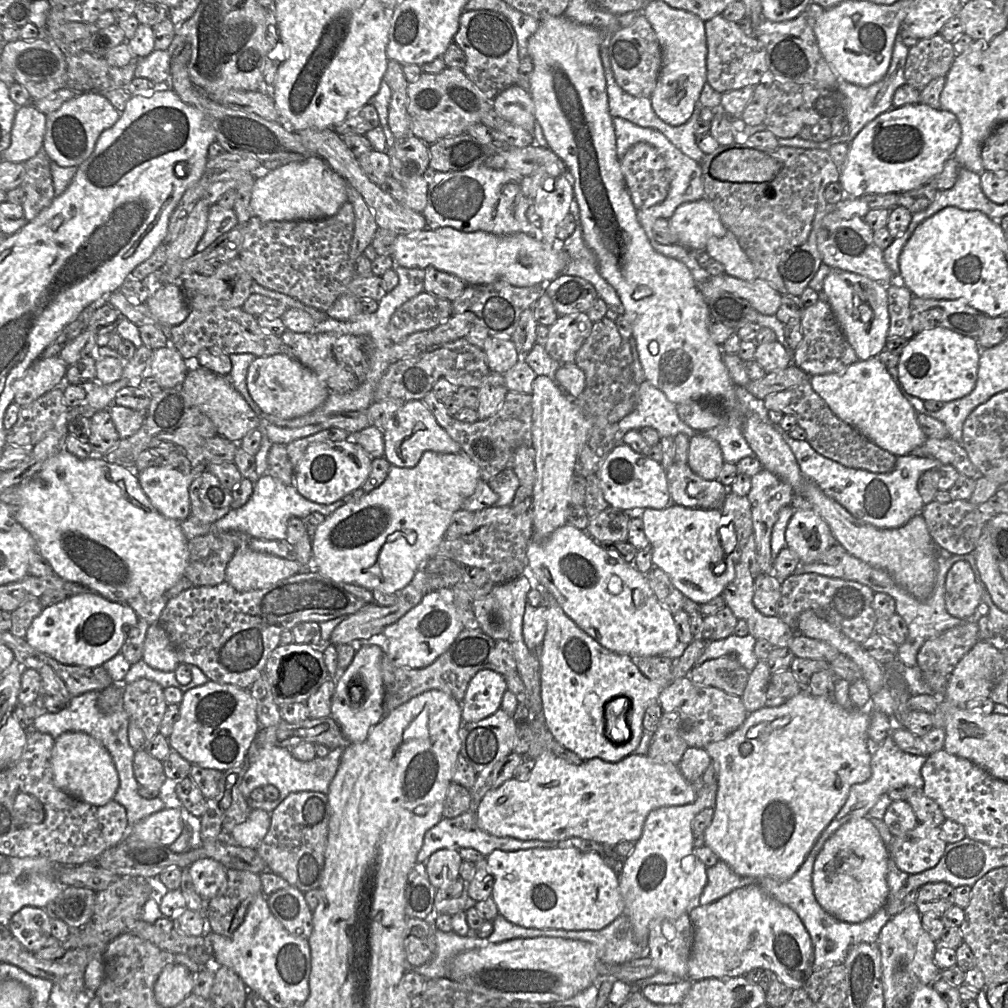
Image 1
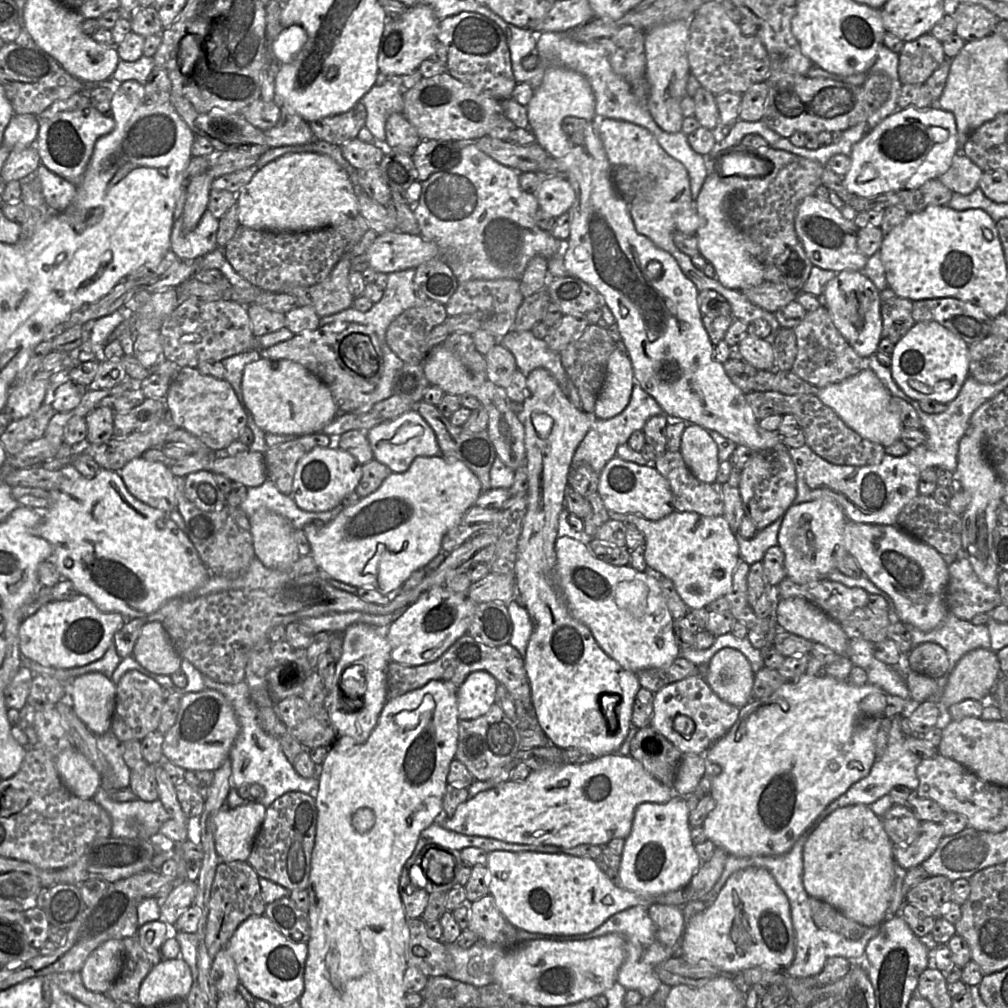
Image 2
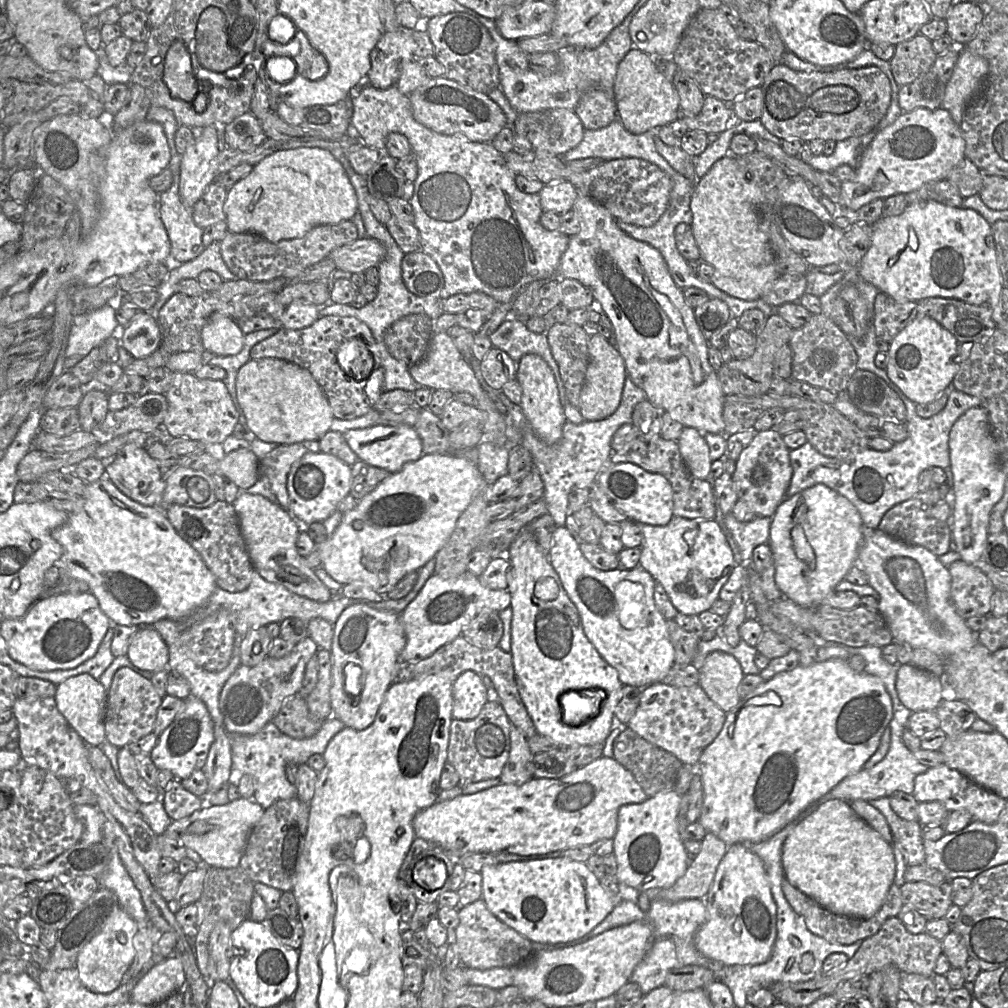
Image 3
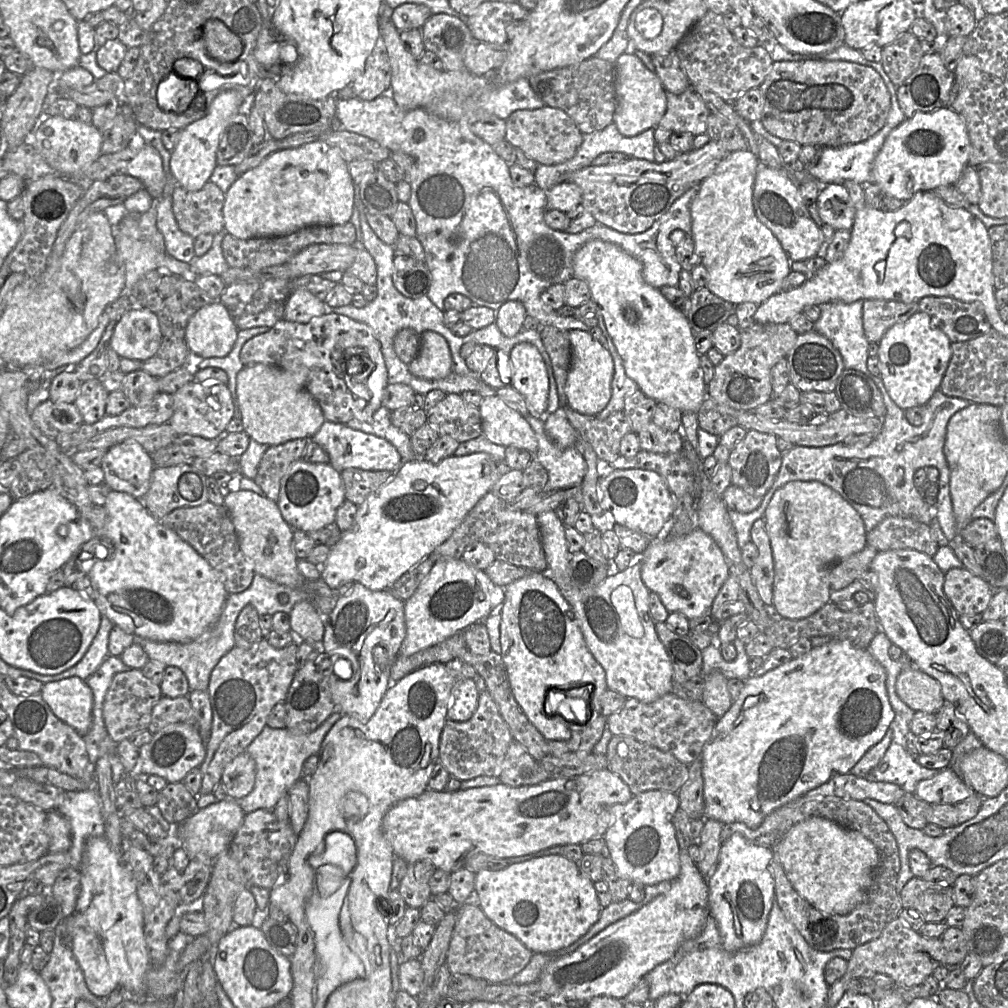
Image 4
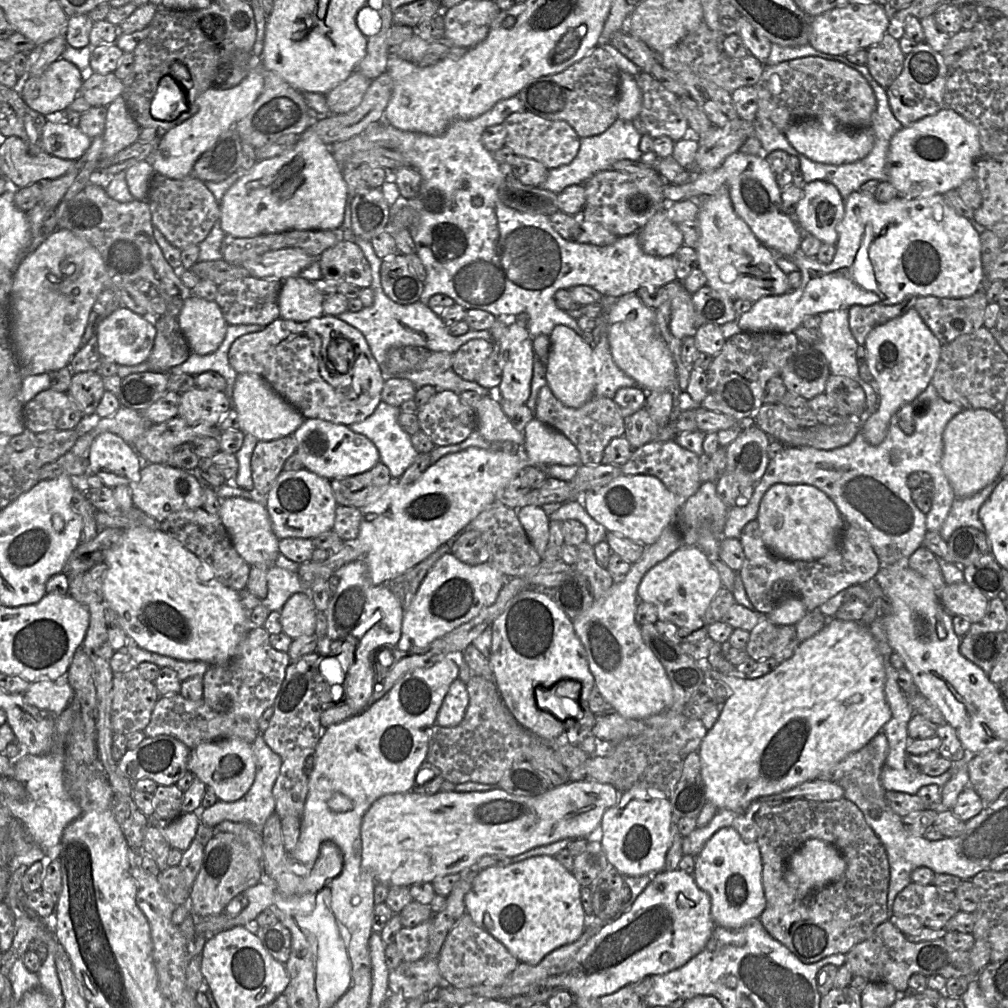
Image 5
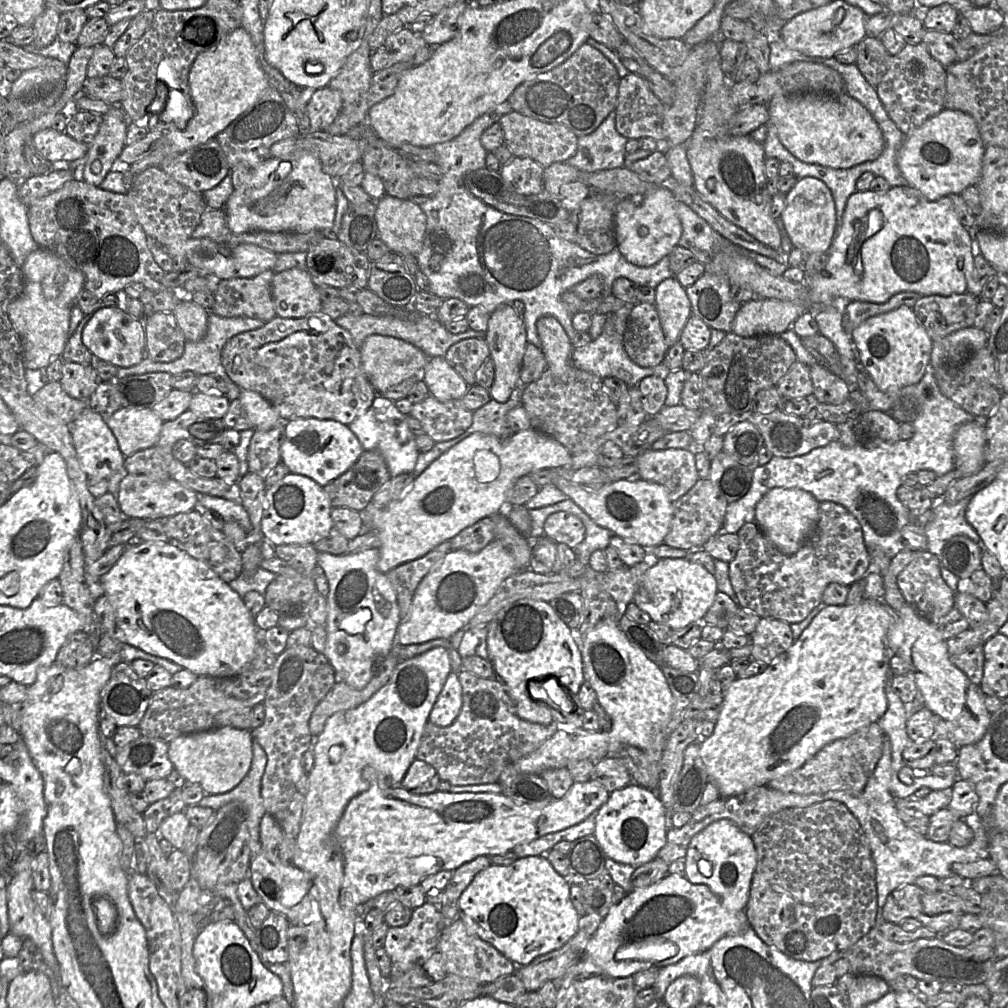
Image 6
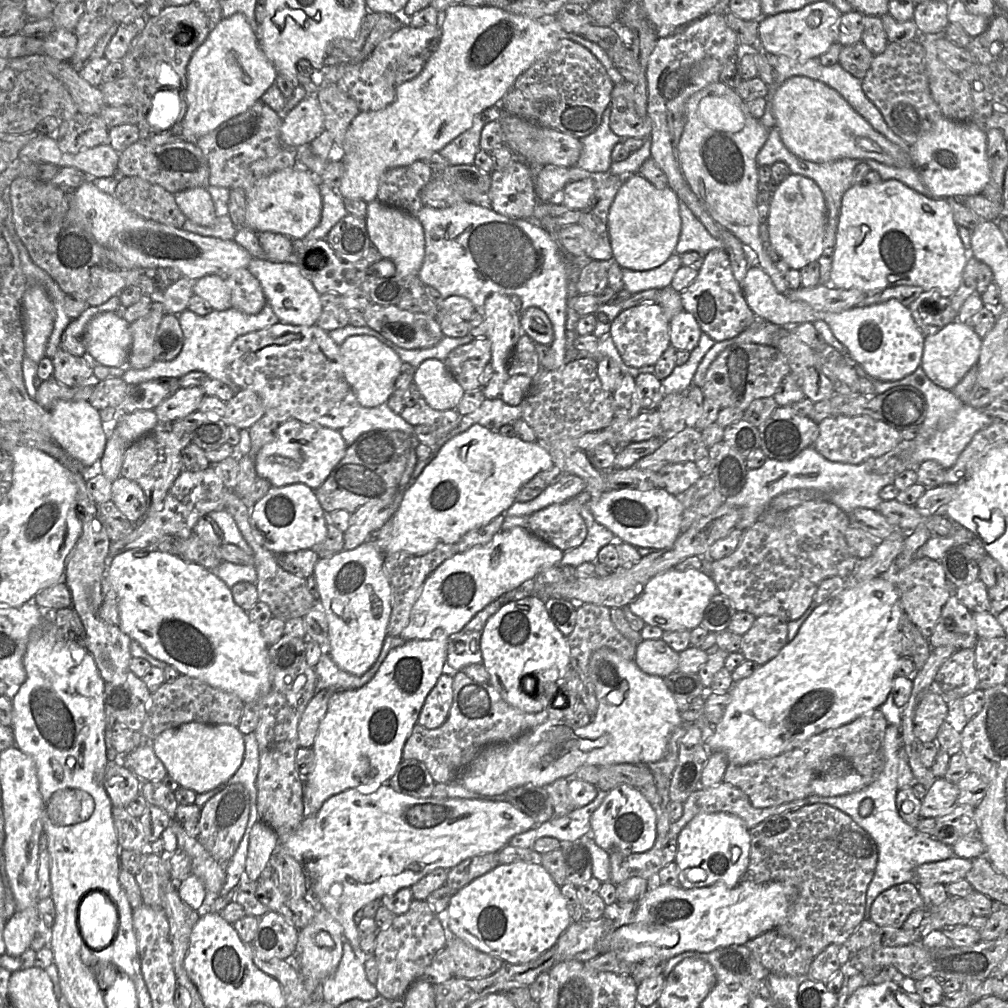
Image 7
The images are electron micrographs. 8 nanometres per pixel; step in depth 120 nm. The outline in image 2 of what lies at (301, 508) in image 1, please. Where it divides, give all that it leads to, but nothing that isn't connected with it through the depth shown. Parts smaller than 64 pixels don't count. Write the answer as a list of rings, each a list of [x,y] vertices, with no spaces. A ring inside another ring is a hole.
[[[266,479],[260,486],[247,487],[245,499],[239,508],[248,518],[260,509],[272,511],[286,518],[294,529],[302,529],[315,519],[327,524],[344,509],[343,505],[339,504],[326,512],[304,511],[297,506],[291,495],[281,493],[270,479]]]

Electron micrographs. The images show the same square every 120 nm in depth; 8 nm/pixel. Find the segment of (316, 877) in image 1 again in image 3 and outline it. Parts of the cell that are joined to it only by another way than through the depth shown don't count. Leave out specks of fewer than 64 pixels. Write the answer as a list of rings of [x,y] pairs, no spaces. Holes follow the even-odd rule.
[[[297,797],[277,800],[264,811],[251,831],[239,867],[254,882],[291,891],[297,882],[300,857],[308,830],[310,808]]]

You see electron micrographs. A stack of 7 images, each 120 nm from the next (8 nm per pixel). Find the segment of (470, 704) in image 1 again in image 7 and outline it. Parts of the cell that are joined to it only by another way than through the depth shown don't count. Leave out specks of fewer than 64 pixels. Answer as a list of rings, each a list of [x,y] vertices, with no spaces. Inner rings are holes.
[[[442,674],[426,697],[418,724],[430,730],[440,727],[448,718],[452,701],[453,677]]]

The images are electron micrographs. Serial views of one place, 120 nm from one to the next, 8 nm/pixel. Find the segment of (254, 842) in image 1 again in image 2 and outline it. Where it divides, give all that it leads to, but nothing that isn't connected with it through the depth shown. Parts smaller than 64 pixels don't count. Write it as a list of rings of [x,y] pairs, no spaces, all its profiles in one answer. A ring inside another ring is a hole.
[[[256,801],[216,814],[214,840],[221,861],[247,861],[265,814],[266,807]]]

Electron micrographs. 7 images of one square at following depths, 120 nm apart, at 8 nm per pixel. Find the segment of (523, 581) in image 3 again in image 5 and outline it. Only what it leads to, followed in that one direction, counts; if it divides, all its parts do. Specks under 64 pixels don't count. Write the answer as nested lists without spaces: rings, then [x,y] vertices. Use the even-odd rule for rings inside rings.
[[[530,587],[505,606],[493,621],[492,646],[488,658],[492,668],[492,680],[496,684],[509,712],[529,732],[544,741],[554,742],[564,732],[564,724],[552,714],[537,707],[535,690],[551,687],[559,681],[573,680],[580,684],[580,704],[589,709],[588,699],[595,686],[585,649],[570,619],[548,596],[545,590]]]

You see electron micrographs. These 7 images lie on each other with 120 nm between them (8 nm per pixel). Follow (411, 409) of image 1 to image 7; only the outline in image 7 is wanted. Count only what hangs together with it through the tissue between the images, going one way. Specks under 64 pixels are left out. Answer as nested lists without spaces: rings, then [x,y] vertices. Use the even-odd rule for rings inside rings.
[[[288,420],[278,426],[274,440],[254,456],[255,470],[258,478],[267,479],[274,487],[303,483],[315,490],[343,459],[347,447],[339,430]]]

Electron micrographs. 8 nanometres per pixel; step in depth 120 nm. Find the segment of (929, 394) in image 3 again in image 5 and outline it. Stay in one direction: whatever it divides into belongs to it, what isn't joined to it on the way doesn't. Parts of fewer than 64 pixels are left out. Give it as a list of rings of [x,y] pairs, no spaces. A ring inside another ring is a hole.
[[[915,308],[875,327],[867,335],[864,344],[866,363],[878,387],[877,394],[869,383],[858,381],[867,395],[868,412],[860,423],[860,432],[867,443],[873,446],[882,443],[897,411],[928,387],[939,363],[942,346]]]

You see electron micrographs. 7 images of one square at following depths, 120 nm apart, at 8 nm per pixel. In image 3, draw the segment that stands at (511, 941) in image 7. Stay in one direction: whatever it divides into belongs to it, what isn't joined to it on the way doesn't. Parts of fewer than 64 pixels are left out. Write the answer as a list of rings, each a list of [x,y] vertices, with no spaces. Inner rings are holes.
[[[567,857],[486,865],[481,875],[481,899],[489,911],[530,941],[543,944],[567,943],[582,938],[600,924],[621,900],[632,899],[637,903],[636,897],[639,894],[637,890],[625,888],[621,896],[610,896],[586,863]]]

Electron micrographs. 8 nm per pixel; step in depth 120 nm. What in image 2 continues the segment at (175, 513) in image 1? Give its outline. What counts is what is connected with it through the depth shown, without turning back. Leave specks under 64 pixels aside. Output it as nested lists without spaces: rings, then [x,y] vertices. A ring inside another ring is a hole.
[[[140,456],[117,472],[129,493],[140,502],[165,513],[176,509],[175,476],[164,464]]]

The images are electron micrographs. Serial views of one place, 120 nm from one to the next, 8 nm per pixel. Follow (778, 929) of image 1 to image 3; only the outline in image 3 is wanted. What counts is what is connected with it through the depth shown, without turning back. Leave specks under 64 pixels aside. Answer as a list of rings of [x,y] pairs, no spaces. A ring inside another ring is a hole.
[[[744,843],[728,845],[707,897],[707,919],[695,934],[696,949],[710,961],[724,965],[766,962],[777,937],[777,908],[762,859]]]

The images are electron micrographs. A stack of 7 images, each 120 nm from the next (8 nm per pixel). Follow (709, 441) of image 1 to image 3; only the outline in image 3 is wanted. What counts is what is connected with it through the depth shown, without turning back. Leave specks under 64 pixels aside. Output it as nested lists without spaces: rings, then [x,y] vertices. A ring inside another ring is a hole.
[[[683,427],[677,440],[682,459],[698,479],[708,480],[712,459],[704,434],[693,427]]]

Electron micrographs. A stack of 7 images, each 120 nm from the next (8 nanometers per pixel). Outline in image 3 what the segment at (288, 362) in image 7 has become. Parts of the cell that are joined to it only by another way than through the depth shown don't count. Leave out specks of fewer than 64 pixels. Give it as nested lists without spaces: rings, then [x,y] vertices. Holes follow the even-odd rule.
[[[323,316],[303,329],[282,327],[271,337],[253,346],[250,357],[279,358],[309,370],[323,389],[336,419],[352,420],[367,414],[374,409],[374,405],[384,392],[384,366],[377,341],[371,329],[355,317]]]

